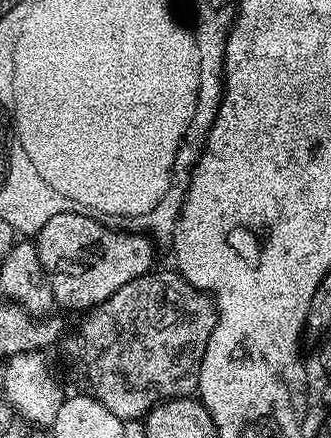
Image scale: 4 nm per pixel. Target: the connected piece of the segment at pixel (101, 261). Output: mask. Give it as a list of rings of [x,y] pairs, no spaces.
[[[71,212],[48,218],[36,233],[40,266],[52,286],[55,305],[83,310],[94,309],[126,282],[151,271],[155,267],[153,242],[141,232],[115,230],[90,216]]]

